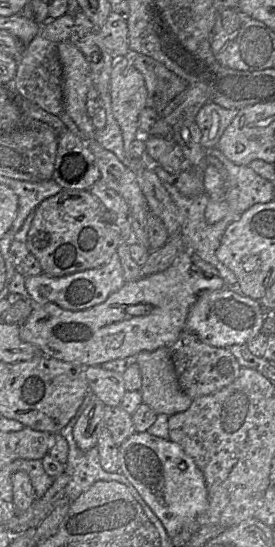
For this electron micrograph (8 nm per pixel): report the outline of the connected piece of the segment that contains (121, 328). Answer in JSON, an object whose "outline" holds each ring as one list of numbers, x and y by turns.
{"outline":[[183,249,166,270,125,283,103,303,91,308,71,311,55,303,38,305,32,300,33,310,20,326,20,338,38,347,45,356,88,366,101,365,111,360,136,356,140,351,153,351,160,347,170,348,185,330,189,310,199,295,207,290,224,288,226,284,221,277,206,277,193,266,191,255]]}

